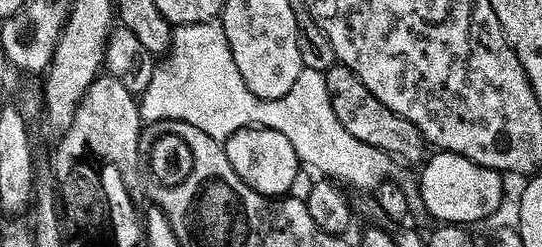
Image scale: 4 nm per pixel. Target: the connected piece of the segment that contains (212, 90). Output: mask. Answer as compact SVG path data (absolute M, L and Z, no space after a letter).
M212 21L203 25L180 25L174 29L174 42L170 45L170 52L160 67L155 68L148 91L141 94L140 108L143 122L192 123L192 127L200 127L204 135L223 143L241 129L275 129L280 131L280 135L284 135L284 139L288 139L288 143L292 143L303 166L343 186L352 185L358 188L358 191L376 191L380 186L387 184L389 177L386 176L396 168L394 158L387 153L376 147L368 147L368 143L360 143L360 139L355 139L348 135L348 131L344 131L340 119L336 119L336 111L332 111L332 99L328 95L328 83L324 73L303 69L290 95L279 101L265 101L254 95L237 69L228 35L223 31L221 24Z

